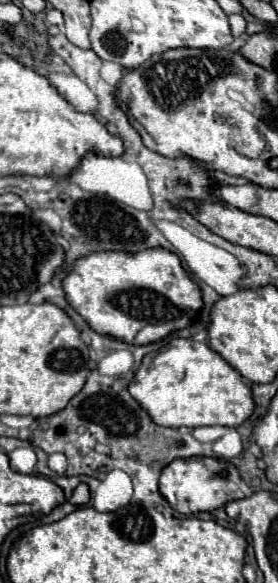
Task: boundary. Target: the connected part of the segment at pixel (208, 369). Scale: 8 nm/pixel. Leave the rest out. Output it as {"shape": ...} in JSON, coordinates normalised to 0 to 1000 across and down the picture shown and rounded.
{"shape":[[[615,580],[579,600],[514,611],[457,669],[529,703],[558,727],[608,734],[766,727],[845,734],[874,727],[917,700],[903,669],[867,655],[867,642],[788,607],[766,607],[737,587],[680,580]]]}

